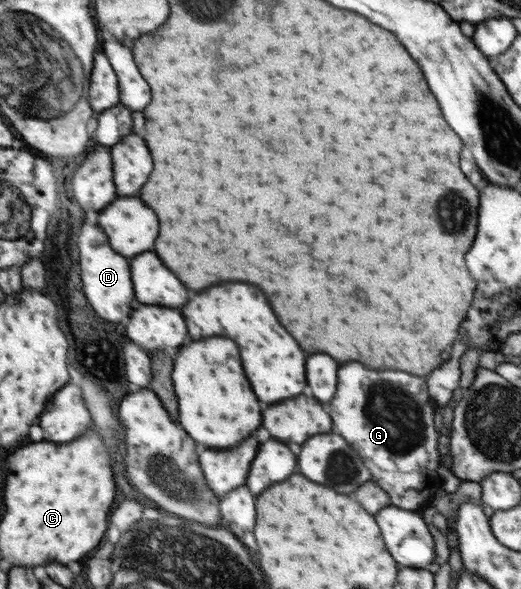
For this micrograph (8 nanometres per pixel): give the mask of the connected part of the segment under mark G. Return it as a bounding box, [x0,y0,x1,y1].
[329,362,442,510]

